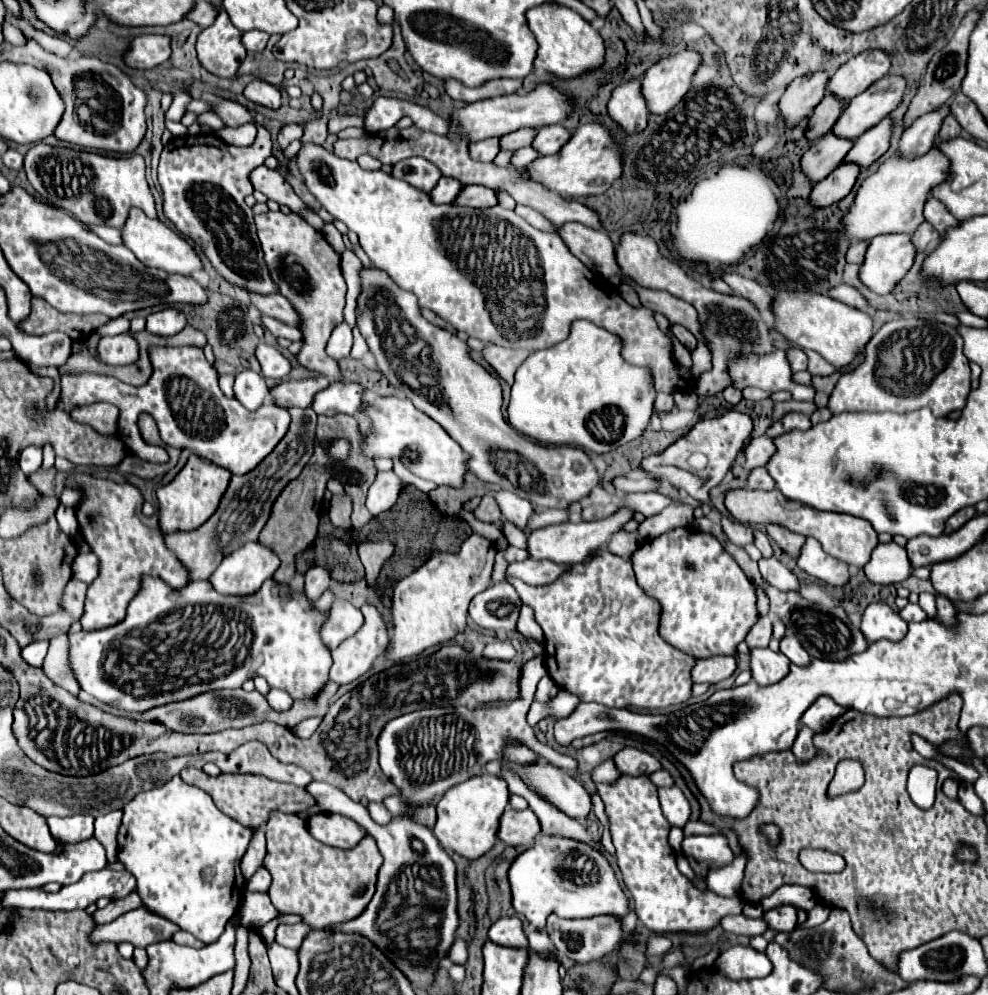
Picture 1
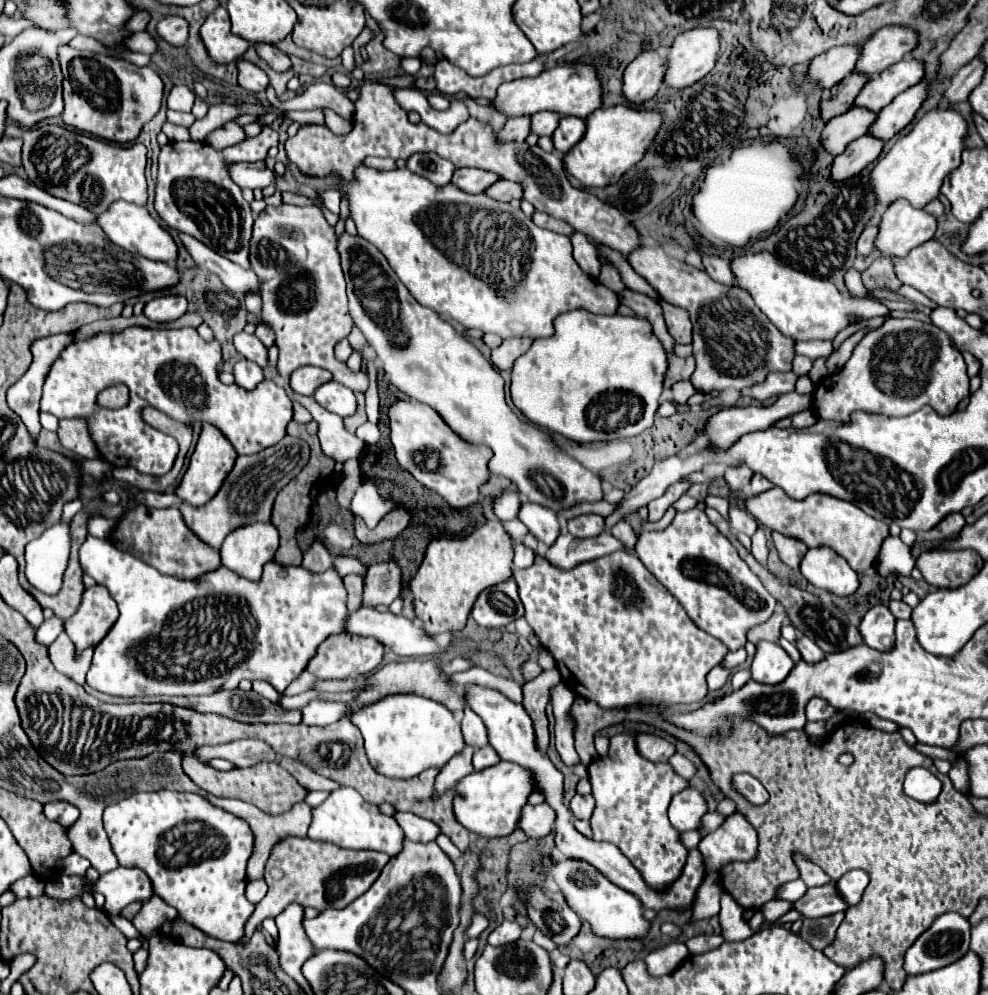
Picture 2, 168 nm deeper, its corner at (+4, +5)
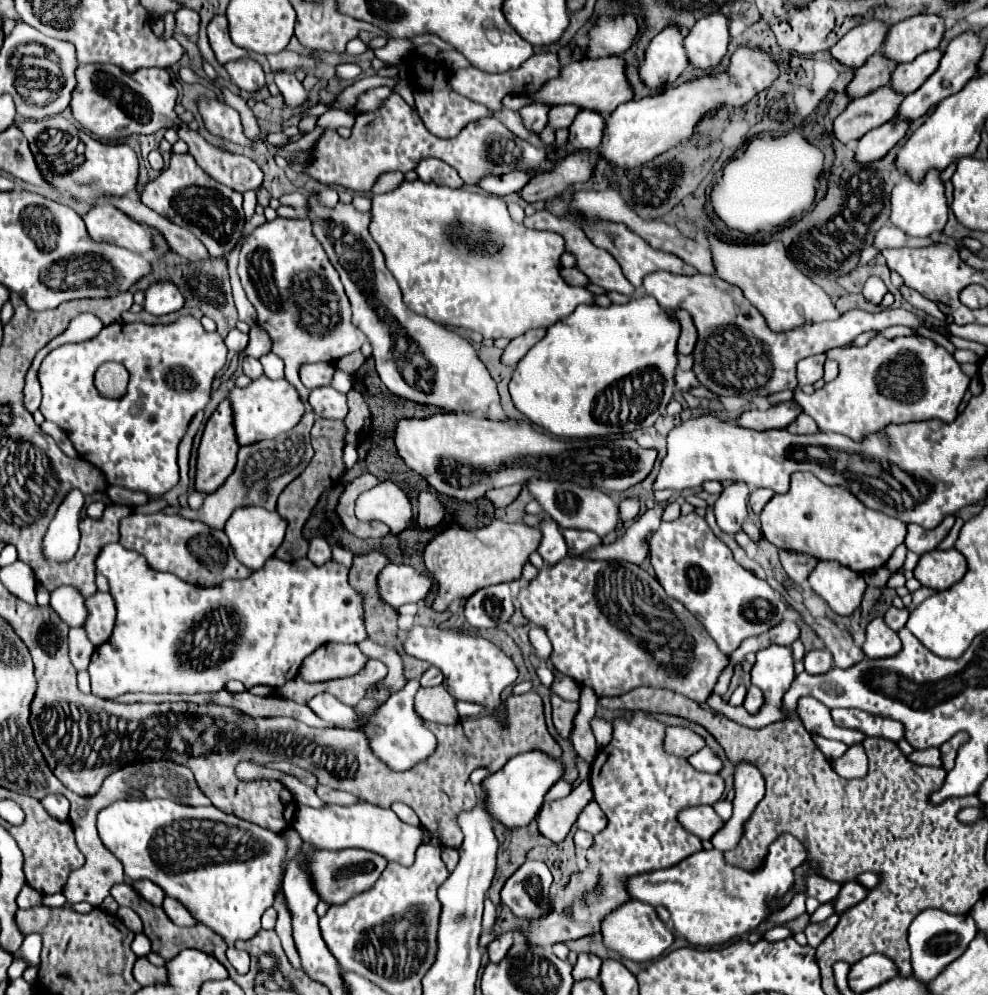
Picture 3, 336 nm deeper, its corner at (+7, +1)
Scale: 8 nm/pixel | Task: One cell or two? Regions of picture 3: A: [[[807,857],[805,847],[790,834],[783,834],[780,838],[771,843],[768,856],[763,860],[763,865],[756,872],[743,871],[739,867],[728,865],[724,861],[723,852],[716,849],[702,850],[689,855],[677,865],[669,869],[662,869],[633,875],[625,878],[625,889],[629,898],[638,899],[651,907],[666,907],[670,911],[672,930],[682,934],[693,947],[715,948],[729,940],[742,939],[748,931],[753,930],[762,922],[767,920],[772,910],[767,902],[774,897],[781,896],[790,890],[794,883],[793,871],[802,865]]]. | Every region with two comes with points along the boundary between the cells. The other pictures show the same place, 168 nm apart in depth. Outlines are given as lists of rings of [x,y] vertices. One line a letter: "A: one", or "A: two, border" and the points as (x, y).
A: one

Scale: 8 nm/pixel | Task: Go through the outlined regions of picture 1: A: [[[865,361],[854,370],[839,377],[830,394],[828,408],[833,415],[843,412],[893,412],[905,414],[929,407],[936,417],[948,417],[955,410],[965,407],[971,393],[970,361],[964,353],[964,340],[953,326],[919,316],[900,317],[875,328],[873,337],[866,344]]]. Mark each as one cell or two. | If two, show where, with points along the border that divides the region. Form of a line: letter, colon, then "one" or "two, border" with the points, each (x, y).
A: one

